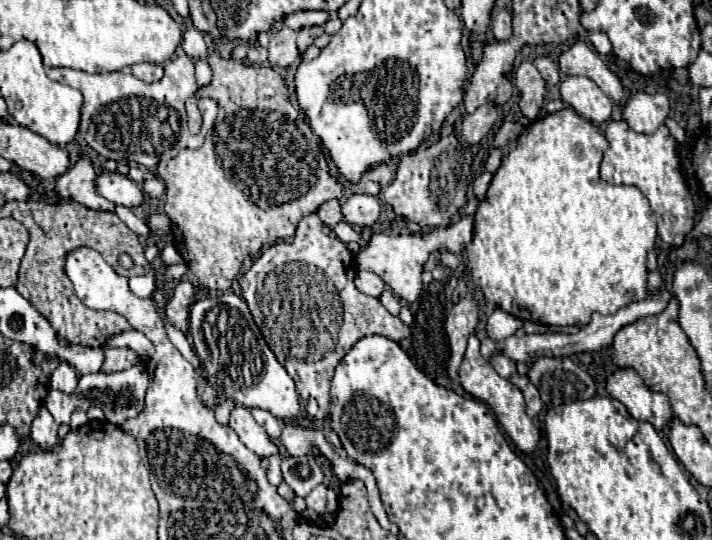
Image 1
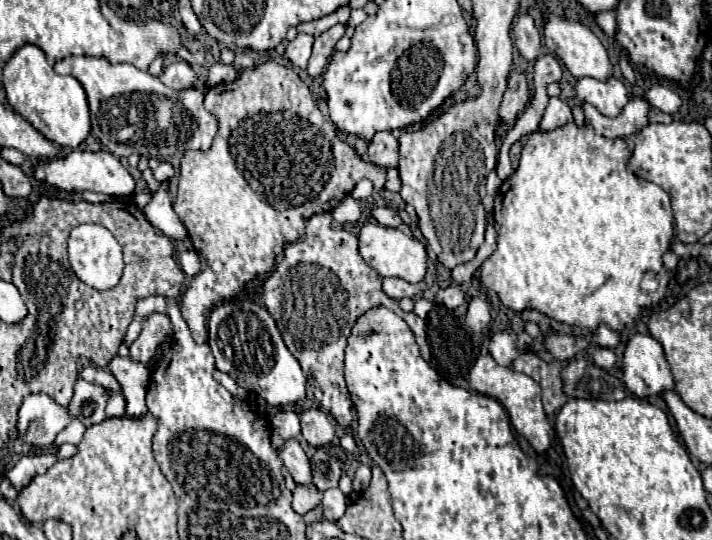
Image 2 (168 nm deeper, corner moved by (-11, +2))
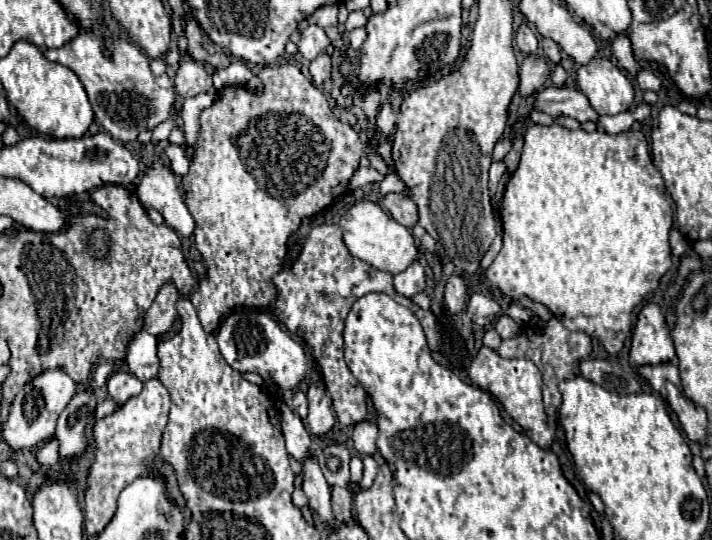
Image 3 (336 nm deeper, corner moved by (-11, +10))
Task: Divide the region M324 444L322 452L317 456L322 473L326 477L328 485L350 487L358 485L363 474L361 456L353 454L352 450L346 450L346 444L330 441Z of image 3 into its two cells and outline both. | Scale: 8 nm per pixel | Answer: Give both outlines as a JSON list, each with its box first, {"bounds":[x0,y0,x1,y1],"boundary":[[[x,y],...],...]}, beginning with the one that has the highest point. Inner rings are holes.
[{"bounds":[317,441,352,487],"boundary":[[[330,441],[324,444],[322,452],[317,456],[322,473],[326,477],[328,485],[350,487],[349,462],[352,457],[352,450],[346,450],[346,444],[339,444]]]},{"bounds":[349,454,363,485],"boundary":[[[352,454],[349,462],[350,481],[352,485],[358,485],[359,480],[363,474],[363,463],[361,456],[358,454]]]}]

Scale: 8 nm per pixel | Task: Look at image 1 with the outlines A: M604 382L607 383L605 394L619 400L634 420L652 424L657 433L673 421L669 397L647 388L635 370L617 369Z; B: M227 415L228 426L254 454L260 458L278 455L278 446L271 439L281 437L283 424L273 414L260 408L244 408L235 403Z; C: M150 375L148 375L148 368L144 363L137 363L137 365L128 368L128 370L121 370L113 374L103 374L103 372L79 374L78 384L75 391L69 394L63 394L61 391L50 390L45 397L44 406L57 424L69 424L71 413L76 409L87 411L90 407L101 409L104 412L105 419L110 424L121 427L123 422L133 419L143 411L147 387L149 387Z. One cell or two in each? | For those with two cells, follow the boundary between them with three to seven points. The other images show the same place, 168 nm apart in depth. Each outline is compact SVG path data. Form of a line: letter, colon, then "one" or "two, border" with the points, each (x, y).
A: one
B: two, border (250, 409), (254, 420), (271, 438)
C: one

